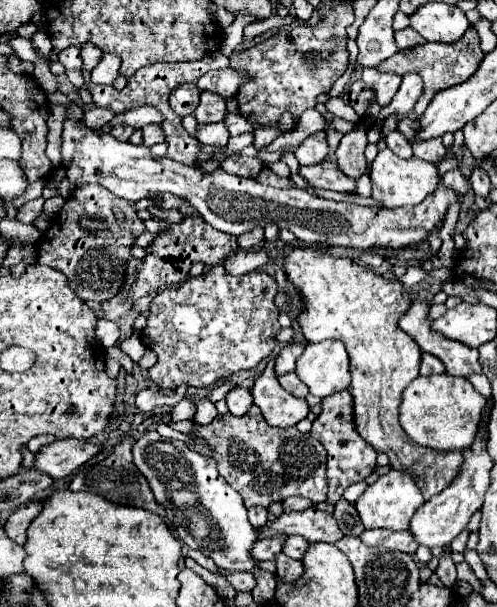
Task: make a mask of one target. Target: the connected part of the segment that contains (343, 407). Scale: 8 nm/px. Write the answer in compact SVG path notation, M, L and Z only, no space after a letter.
M346 389L322 399L322 413L312 423L310 435L318 439L328 451L328 499L326 503L334 505L338 499L342 499L342 493L346 491L346 487L358 481L364 481L376 467L376 451L370 445L366 445L366 441L358 435L354 427L352 395Z

